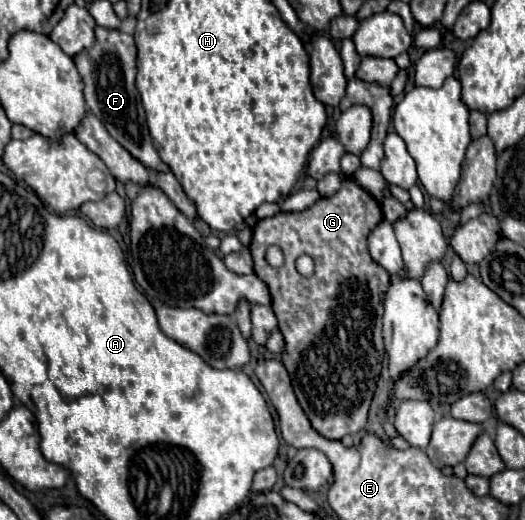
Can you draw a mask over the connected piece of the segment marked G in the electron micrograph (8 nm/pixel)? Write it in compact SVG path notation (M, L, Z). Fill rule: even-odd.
M345 178L341 188L333 196L319 198L311 208L303 212L279 212L273 218L259 220L255 226L257 232L253 230L253 240L249 246L253 256L253 270L269 288L273 312L279 320L279 330L285 338L285 352L281 360L291 376L295 396L303 412L307 414L311 426L329 440L341 440L343 436L355 434L365 428L369 406L381 374L381 362L385 356L381 316L385 290L389 288L389 272L371 260L367 252L367 240L363 236L369 234L381 220L383 210L379 202L365 188L357 186L353 178ZM271 244L277 244L285 254L285 264L281 268L271 268L265 260L265 250ZM301 254L311 256L315 262L315 272L309 278L301 276L295 268L295 260Z

